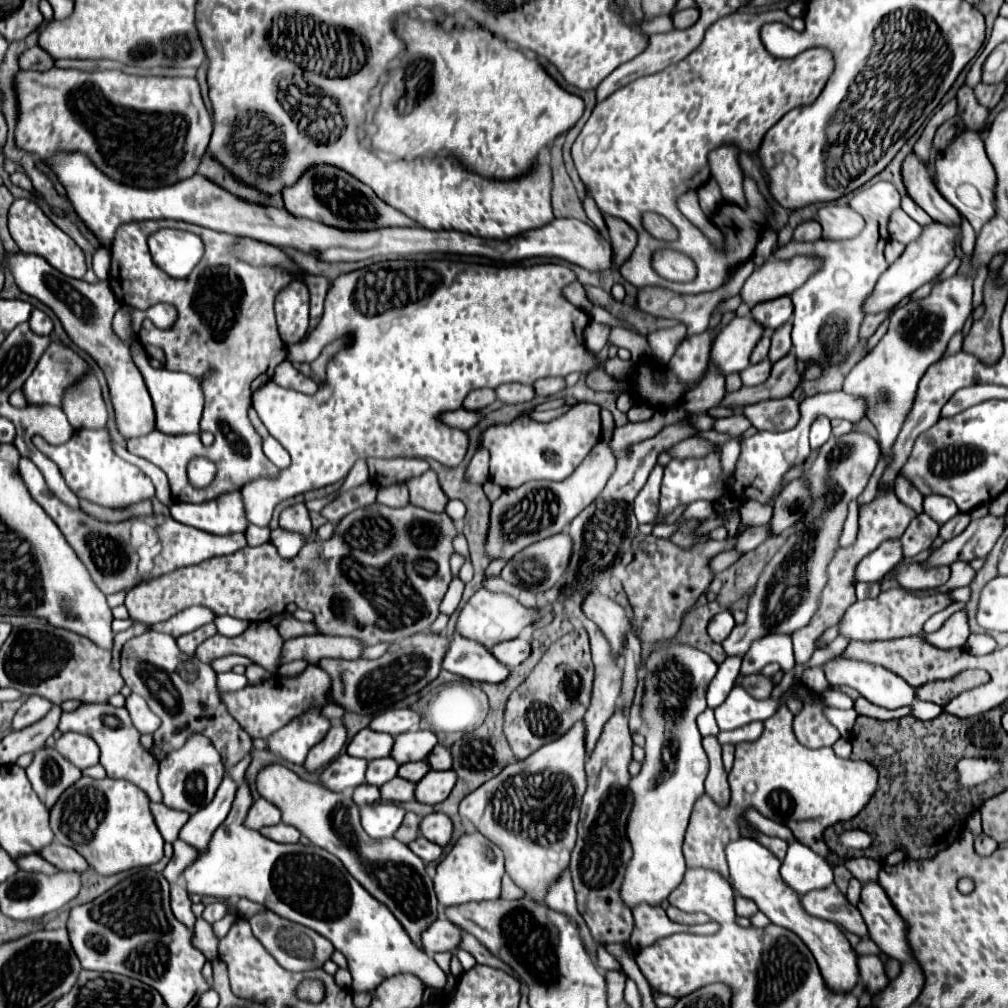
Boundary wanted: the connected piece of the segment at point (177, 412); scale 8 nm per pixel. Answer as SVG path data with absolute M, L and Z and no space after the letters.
M131 342L131 354L133 354L133 362L137 364L145 386L151 394L153 406L155 406L155 416L157 416L157 430L165 432L165 434L189 434L189 432L199 432L199 420L201 420L201 412L203 412L203 392L199 382L183 372L169 372L165 368L151 368L147 362L147 354L145 350L137 344Z

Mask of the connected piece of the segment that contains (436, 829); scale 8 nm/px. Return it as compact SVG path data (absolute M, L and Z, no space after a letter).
M433 812L421 820L421 834L439 846L447 846L453 836L453 824L445 814Z

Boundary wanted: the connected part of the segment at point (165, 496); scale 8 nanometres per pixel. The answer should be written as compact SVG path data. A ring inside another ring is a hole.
M113 444L113 448L115 448L115 452L123 458L123 460L127 460L127 462L131 462L131 464L135 464L137 468L141 468L151 480L153 480L153 486L155 486L155 496L165 504L165 506L169 506L171 502L173 502L173 498L171 498L171 492L169 492L169 482L167 482L167 476L165 476L165 472L161 470L161 468L157 468L155 464L151 464L149 460L145 460L145 458L139 458L139 456L133 456L133 454L129 454L123 446L119 446L119 444Z

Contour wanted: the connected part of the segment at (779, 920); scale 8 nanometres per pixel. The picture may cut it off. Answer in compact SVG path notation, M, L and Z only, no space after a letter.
M739 838L725 848L725 854L729 862L729 882L733 890L743 898L753 900L773 924L795 932L805 942L805 946L811 950L811 954L815 956L819 964L823 980L833 992L845 994L845 992L855 990L855 986L859 984L859 968L857 968L855 950L851 948L849 940L845 938L845 934L839 930L837 924L827 922L827 920L817 920L815 916L805 914L805 910L801 908L799 896L793 894L793 890L787 888L787 884L781 880L779 876L781 862L773 856L773 852L769 852L757 840Z

